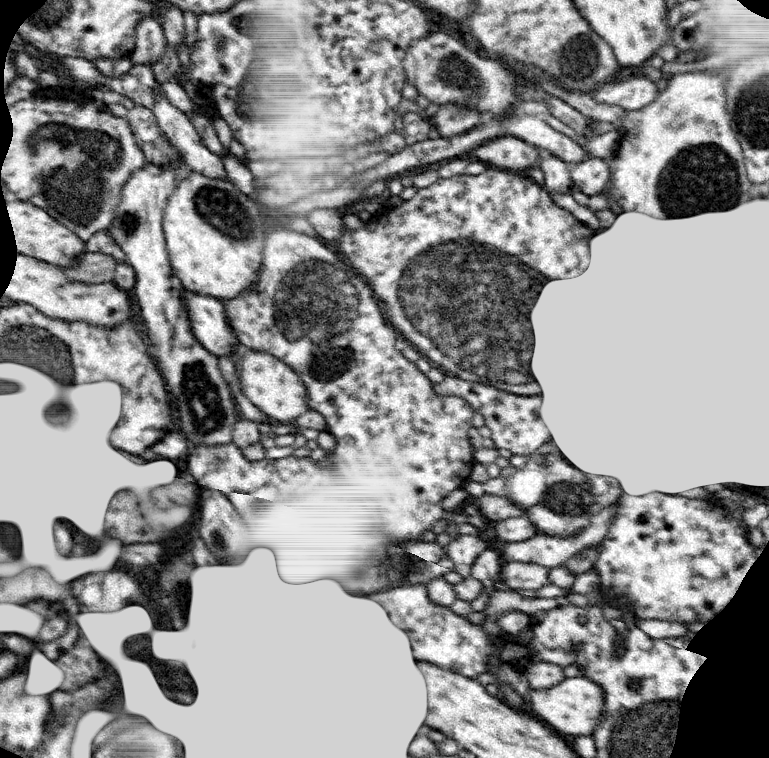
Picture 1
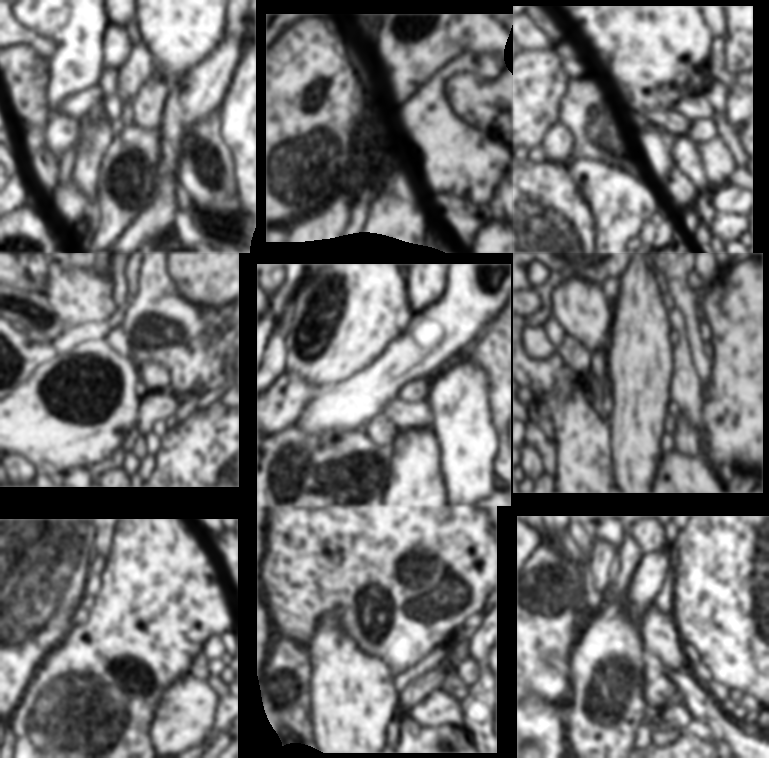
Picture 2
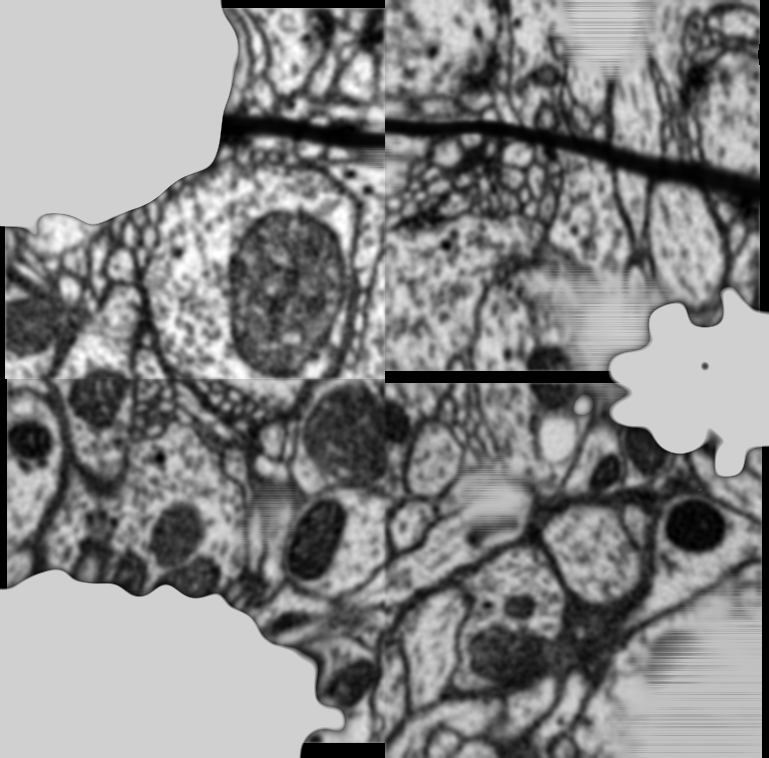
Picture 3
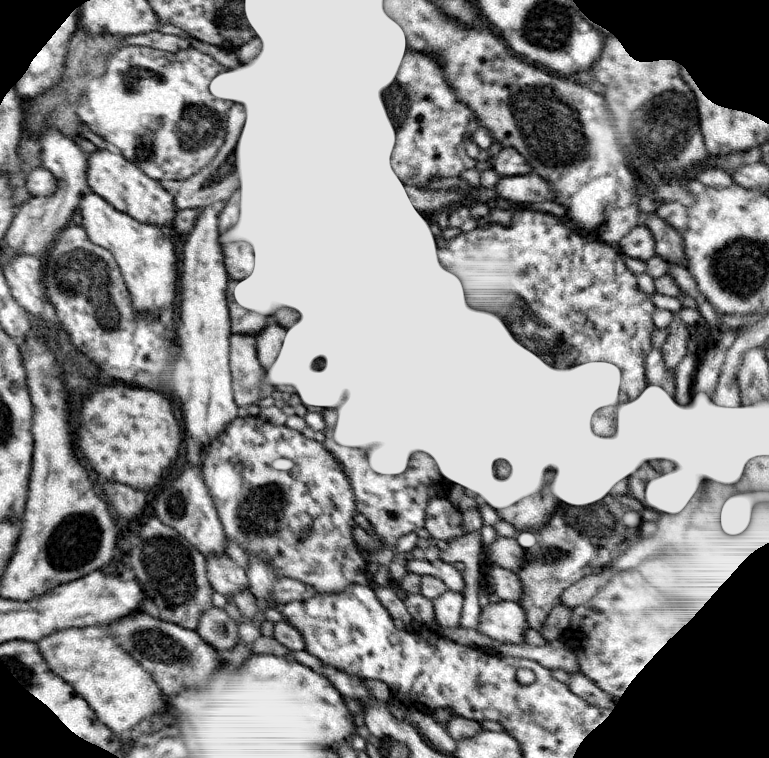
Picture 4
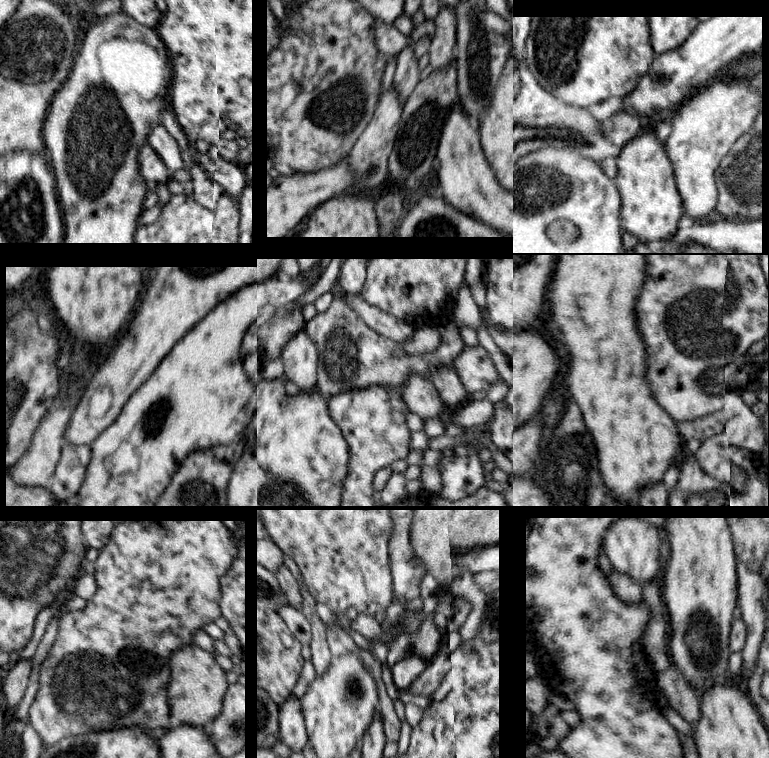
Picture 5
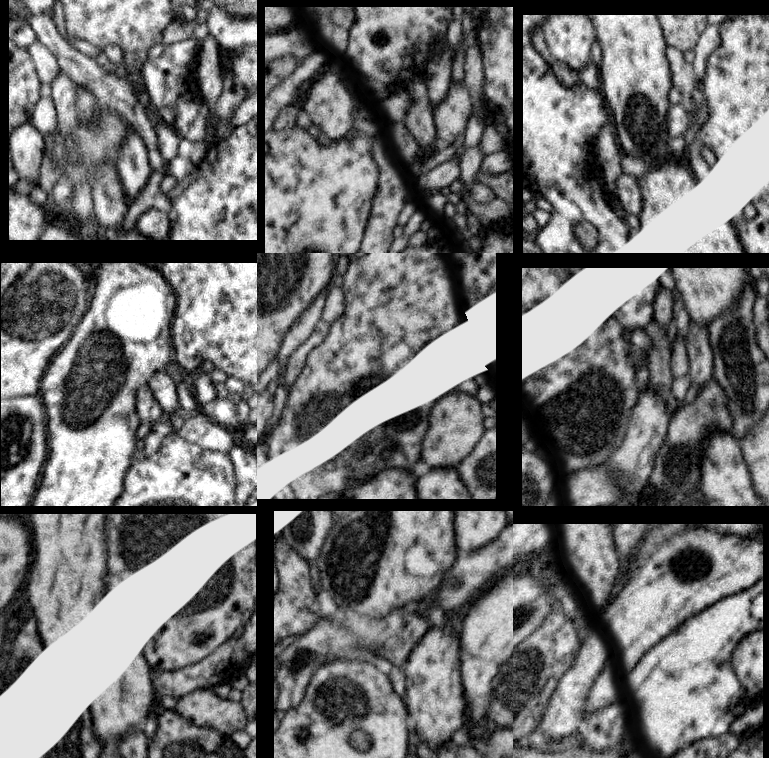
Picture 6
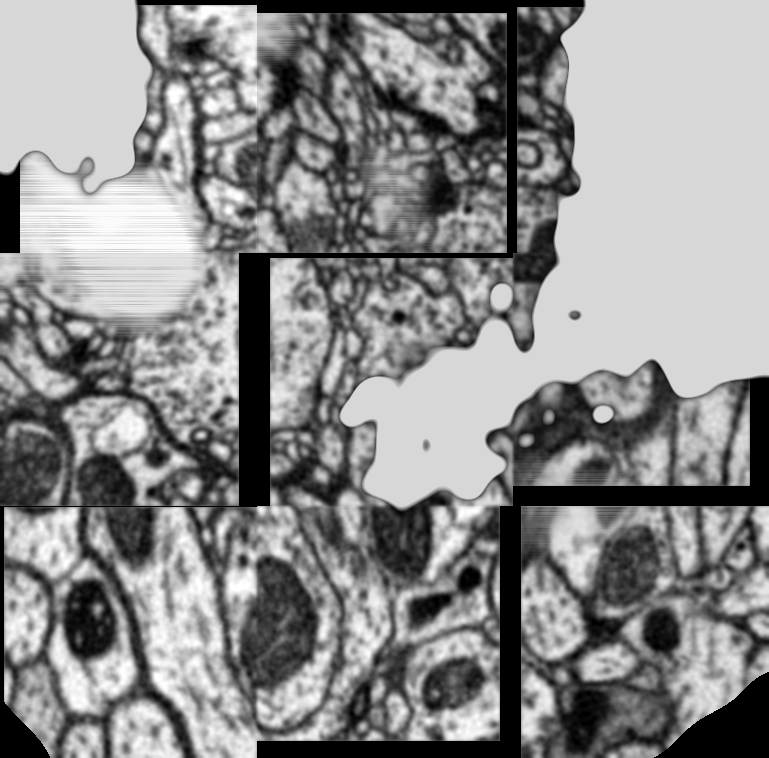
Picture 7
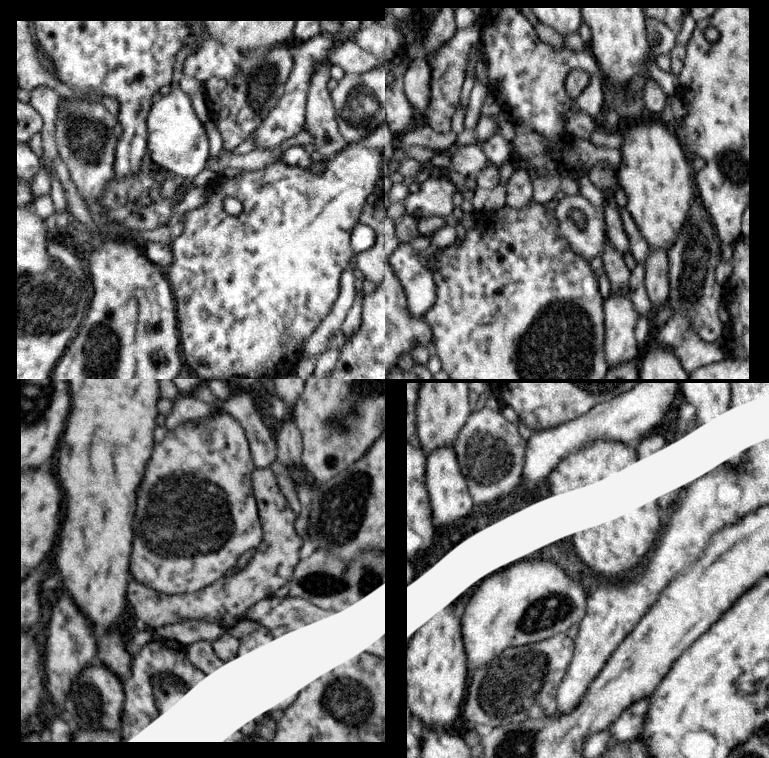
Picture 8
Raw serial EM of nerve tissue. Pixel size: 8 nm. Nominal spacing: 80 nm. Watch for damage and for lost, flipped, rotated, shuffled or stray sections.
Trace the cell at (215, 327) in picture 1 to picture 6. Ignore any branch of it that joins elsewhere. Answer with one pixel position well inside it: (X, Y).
(480, 519)

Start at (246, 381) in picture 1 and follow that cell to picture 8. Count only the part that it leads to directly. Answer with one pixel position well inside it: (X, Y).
(442, 406)

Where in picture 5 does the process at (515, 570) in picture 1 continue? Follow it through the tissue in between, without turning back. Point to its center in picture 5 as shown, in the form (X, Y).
(474, 369)

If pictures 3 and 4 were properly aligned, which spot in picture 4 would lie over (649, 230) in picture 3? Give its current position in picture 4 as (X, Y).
(312, 674)

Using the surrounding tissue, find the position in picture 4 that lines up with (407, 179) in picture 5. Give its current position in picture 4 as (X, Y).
(144, 542)

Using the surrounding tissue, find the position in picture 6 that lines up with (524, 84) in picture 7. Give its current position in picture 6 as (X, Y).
(620, 162)

